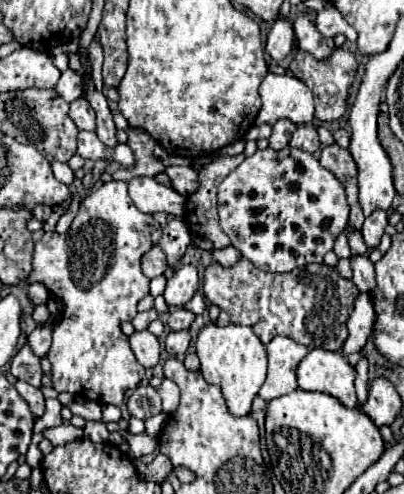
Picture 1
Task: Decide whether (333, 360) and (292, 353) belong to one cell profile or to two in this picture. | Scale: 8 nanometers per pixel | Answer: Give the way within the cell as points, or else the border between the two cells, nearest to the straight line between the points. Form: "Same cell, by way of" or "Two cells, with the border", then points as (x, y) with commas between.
Two cells, with the border (298, 388), (296, 374), (297, 367), (299, 366), (299, 363), (305, 358), (305, 355), (309, 353), (310, 349)

